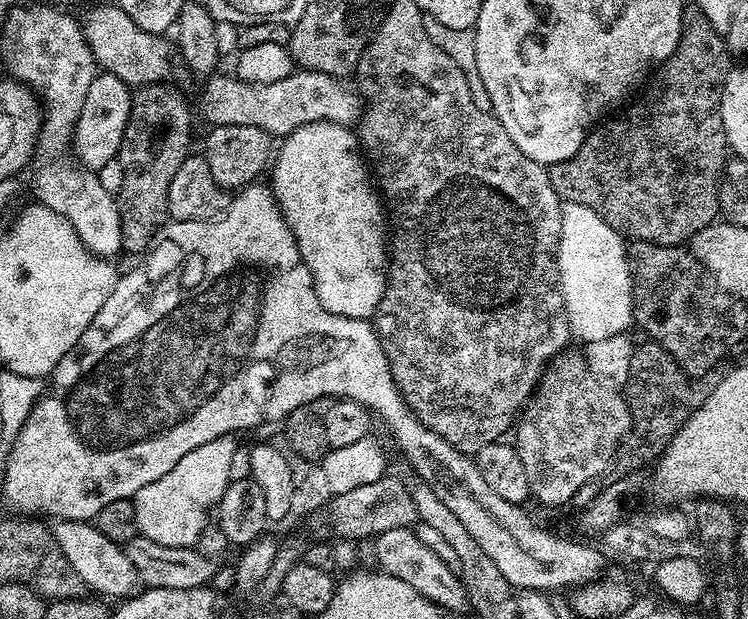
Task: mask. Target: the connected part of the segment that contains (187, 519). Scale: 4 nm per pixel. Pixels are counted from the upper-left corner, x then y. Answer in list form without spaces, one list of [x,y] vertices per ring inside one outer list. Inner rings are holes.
[[[235,435],[223,436],[198,450],[190,450],[174,470],[162,474],[158,482],[150,482],[134,497],[136,527],[139,535],[162,546],[191,548],[199,545],[200,535],[209,527],[208,511],[220,503],[222,494],[233,479],[232,463],[236,460]]]

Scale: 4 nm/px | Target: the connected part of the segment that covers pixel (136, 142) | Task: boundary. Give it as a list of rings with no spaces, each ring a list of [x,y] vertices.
[[[167,83],[145,84],[135,89],[132,113],[120,143],[118,159],[124,168],[122,190],[118,193],[123,251],[140,254],[155,241],[156,231],[169,219],[168,191],[178,166],[190,154],[192,116],[188,104],[176,88]]]

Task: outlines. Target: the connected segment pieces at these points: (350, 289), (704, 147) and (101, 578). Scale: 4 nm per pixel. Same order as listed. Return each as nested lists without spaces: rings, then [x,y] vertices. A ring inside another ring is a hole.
[[[323,120],[294,130],[283,137],[281,144],[284,145],[281,148],[279,145],[270,168],[270,187],[298,242],[302,262],[310,270],[318,302],[335,316],[371,321],[378,302],[382,302],[390,252],[386,247],[386,212],[370,179],[370,168],[362,155],[357,133],[351,127]]]
[[[695,6],[685,7],[684,28],[680,32],[678,46],[674,46],[674,54],[670,54],[664,60],[663,64],[659,65],[651,73],[646,87],[623,109],[625,112],[621,116],[613,115],[611,118],[597,124],[589,132],[588,137],[584,139],[582,146],[578,146],[578,150],[570,158],[566,158],[562,162],[554,162],[547,165],[550,186],[554,186],[554,190],[559,194],[561,201],[570,204],[581,204],[590,210],[594,210],[594,214],[598,214],[598,218],[605,220],[614,231],[620,233],[621,236],[627,238],[629,241],[647,240],[648,242],[654,242],[662,246],[683,245],[685,242],[690,241],[692,236],[698,234],[704,227],[715,224],[720,216],[718,194],[720,193],[720,185],[722,183],[722,173],[725,171],[726,157],[730,152],[728,140],[724,137],[722,114],[720,113],[722,90],[724,89],[724,83],[730,71],[728,60],[730,61],[730,53],[725,37],[710,24],[702,10]]]
[[[56,520],[51,525],[50,536],[55,547],[59,548],[66,558],[66,562],[70,562],[72,569],[80,575],[80,583],[85,589],[93,588],[96,591],[93,593],[104,598],[131,598],[141,591],[139,572],[131,564],[127,551],[110,538],[106,538],[106,534],[99,532],[95,523],[83,520]]]

